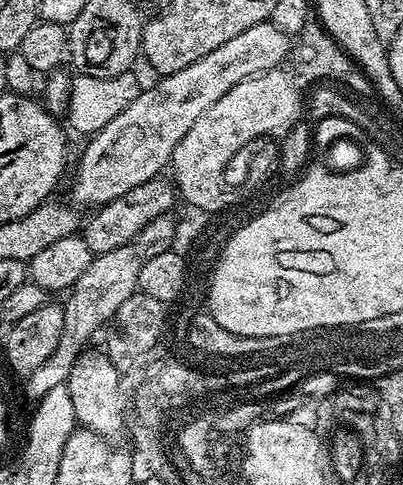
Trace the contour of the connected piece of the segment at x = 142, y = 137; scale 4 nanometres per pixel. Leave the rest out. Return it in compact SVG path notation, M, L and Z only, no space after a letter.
M271 21L250 25L214 52L178 73L163 76L149 90L143 88L138 97L112 121L93 134L80 155L76 180L72 183L71 202L77 208L99 209L105 203L130 193L146 181L157 178L169 166L174 149L198 119L219 98L241 82L268 71L275 71L290 55L290 36Z

